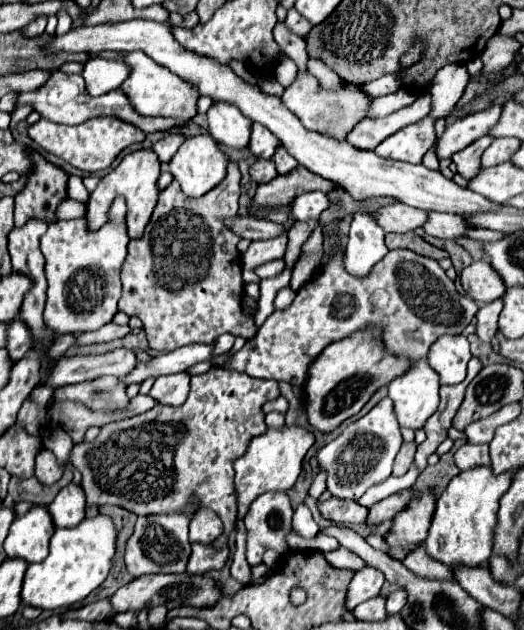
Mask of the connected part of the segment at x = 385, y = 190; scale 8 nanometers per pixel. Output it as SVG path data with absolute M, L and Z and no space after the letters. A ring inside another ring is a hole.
M133 19L123 23L105 23L95 27L79 27L69 29L65 35L55 35L45 47L43 53L91 53L97 55L99 51L119 51L119 53L131 53L131 51L143 51L147 57L151 57L155 63L169 67L173 73L183 77L185 81L193 83L201 95L209 95L213 101L227 101L241 109L245 117L249 117L255 123L261 123L267 127L289 151L291 157L299 161L305 169L311 173L335 183L343 191L347 191L355 201L365 201L373 197L393 197L405 205L423 209L423 211L445 211L445 213L477 213L487 209L497 209L497 203L487 201L479 193L469 191L467 187L459 187L451 179L445 179L441 171L431 171L423 165L409 165L403 161L391 161L377 157L373 151L361 151L353 149L347 141L335 141L319 133L311 133L303 129L299 119L287 111L287 107L281 103L279 97L269 97L259 91L257 85L249 85L243 79L239 79L231 67L219 65L217 61L209 57L195 55L187 49L183 49L173 33L169 31L167 23L159 21L145 21L145 19ZM455 209L471 209L471 211L455 211Z

